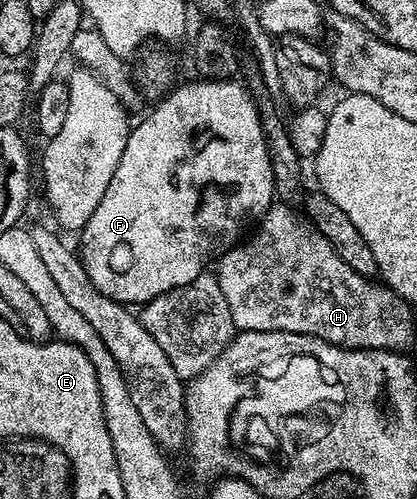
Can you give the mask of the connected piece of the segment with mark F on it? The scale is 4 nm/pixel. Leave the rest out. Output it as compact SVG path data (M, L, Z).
M207 78L196 81L185 82L181 87L178 85L170 89L169 93L154 105L158 106L138 126L136 123L130 129L127 144L123 148L123 156L119 156L119 165L115 167L115 176L111 176L111 184L107 184L107 192L103 192L103 200L99 200L99 208L91 212L91 220L87 220L87 224L79 232L79 238L81 238L79 255L83 268L86 269L87 276L91 278L95 288L113 301L124 304L133 304L131 302L144 304L155 300L155 296L163 296L163 292L171 292L183 284L191 284L195 276L204 274L210 269L214 260L220 259L221 255L232 246L238 245L250 223L260 219L275 201L271 160L267 152L265 133L261 127L261 114L257 111L258 99L253 97L248 85L241 83L240 86L237 80Z

